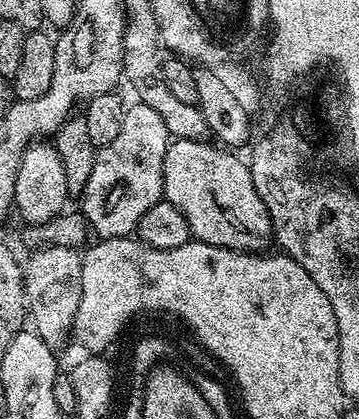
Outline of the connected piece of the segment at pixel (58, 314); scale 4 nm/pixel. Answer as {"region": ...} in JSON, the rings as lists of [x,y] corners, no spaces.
{"region":[[[44,247],[33,252],[34,255],[24,263],[24,286],[28,315],[33,330],[48,346],[57,348],[58,342],[74,325],[74,315],[82,296],[82,276],[84,259],[73,247]]]}

